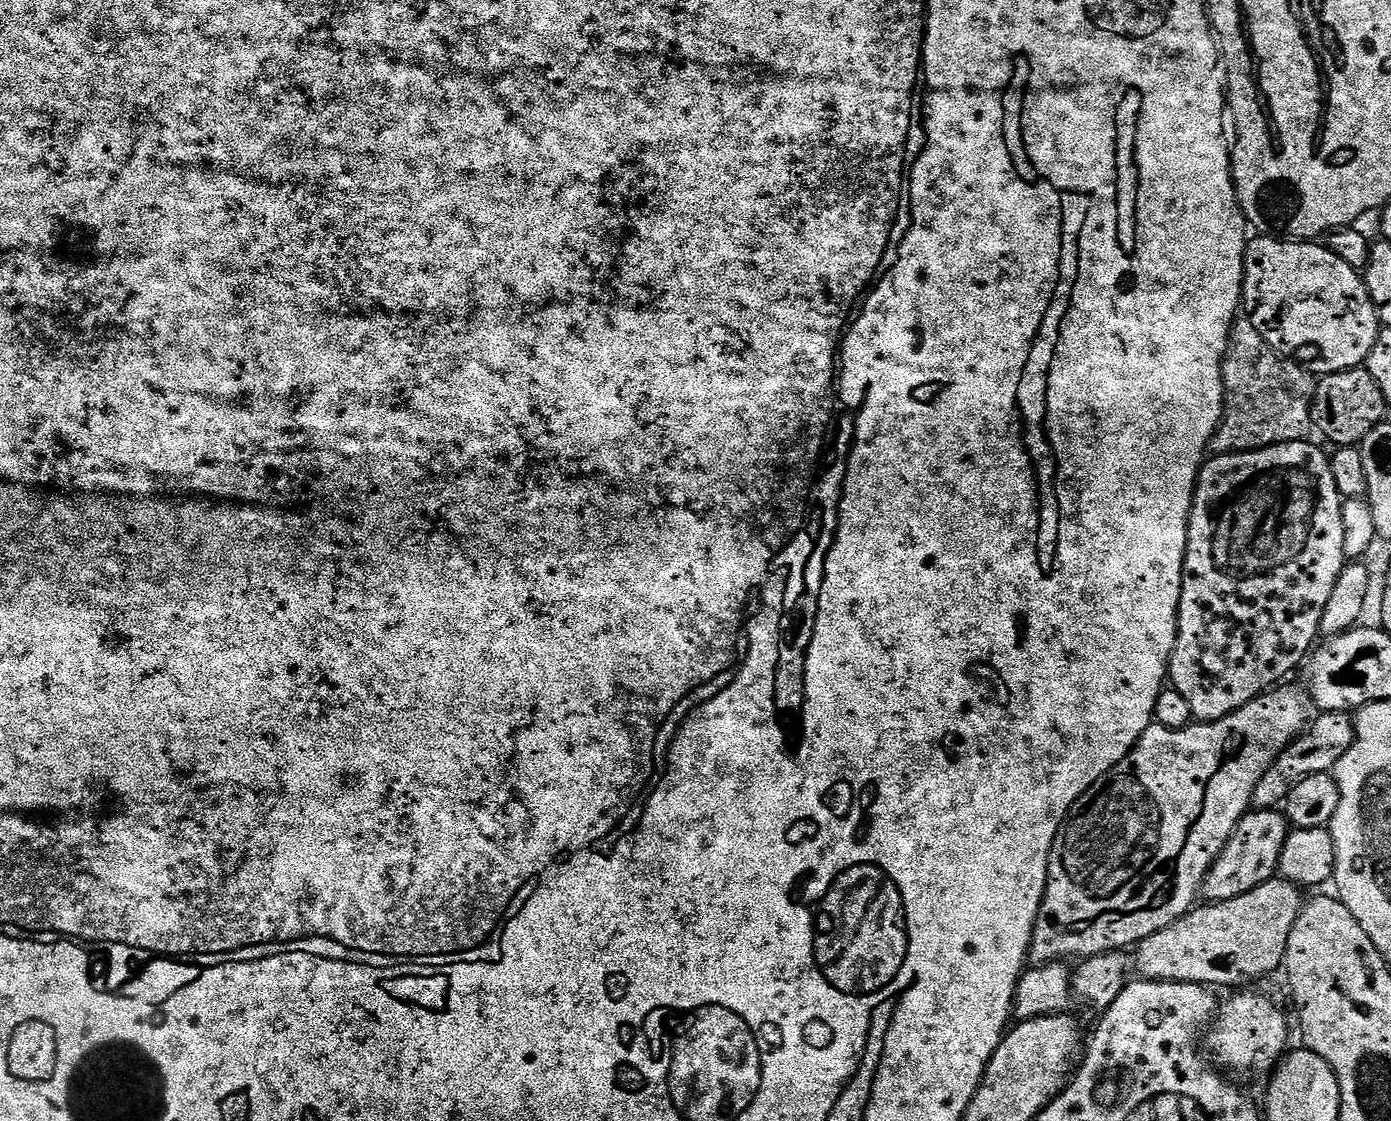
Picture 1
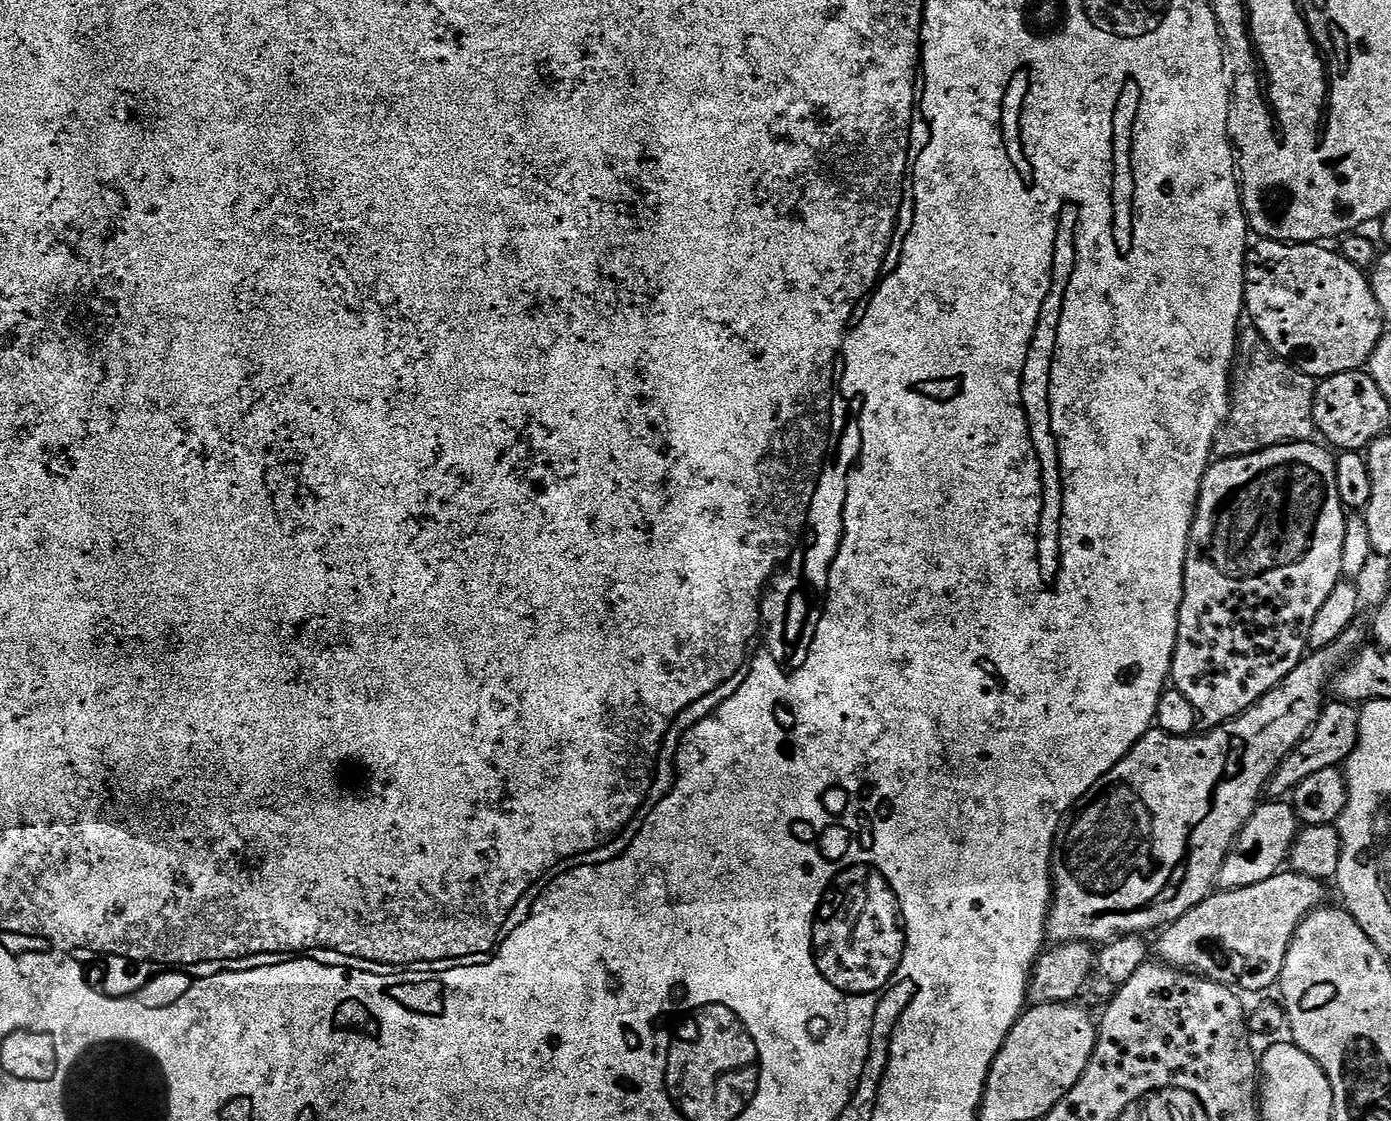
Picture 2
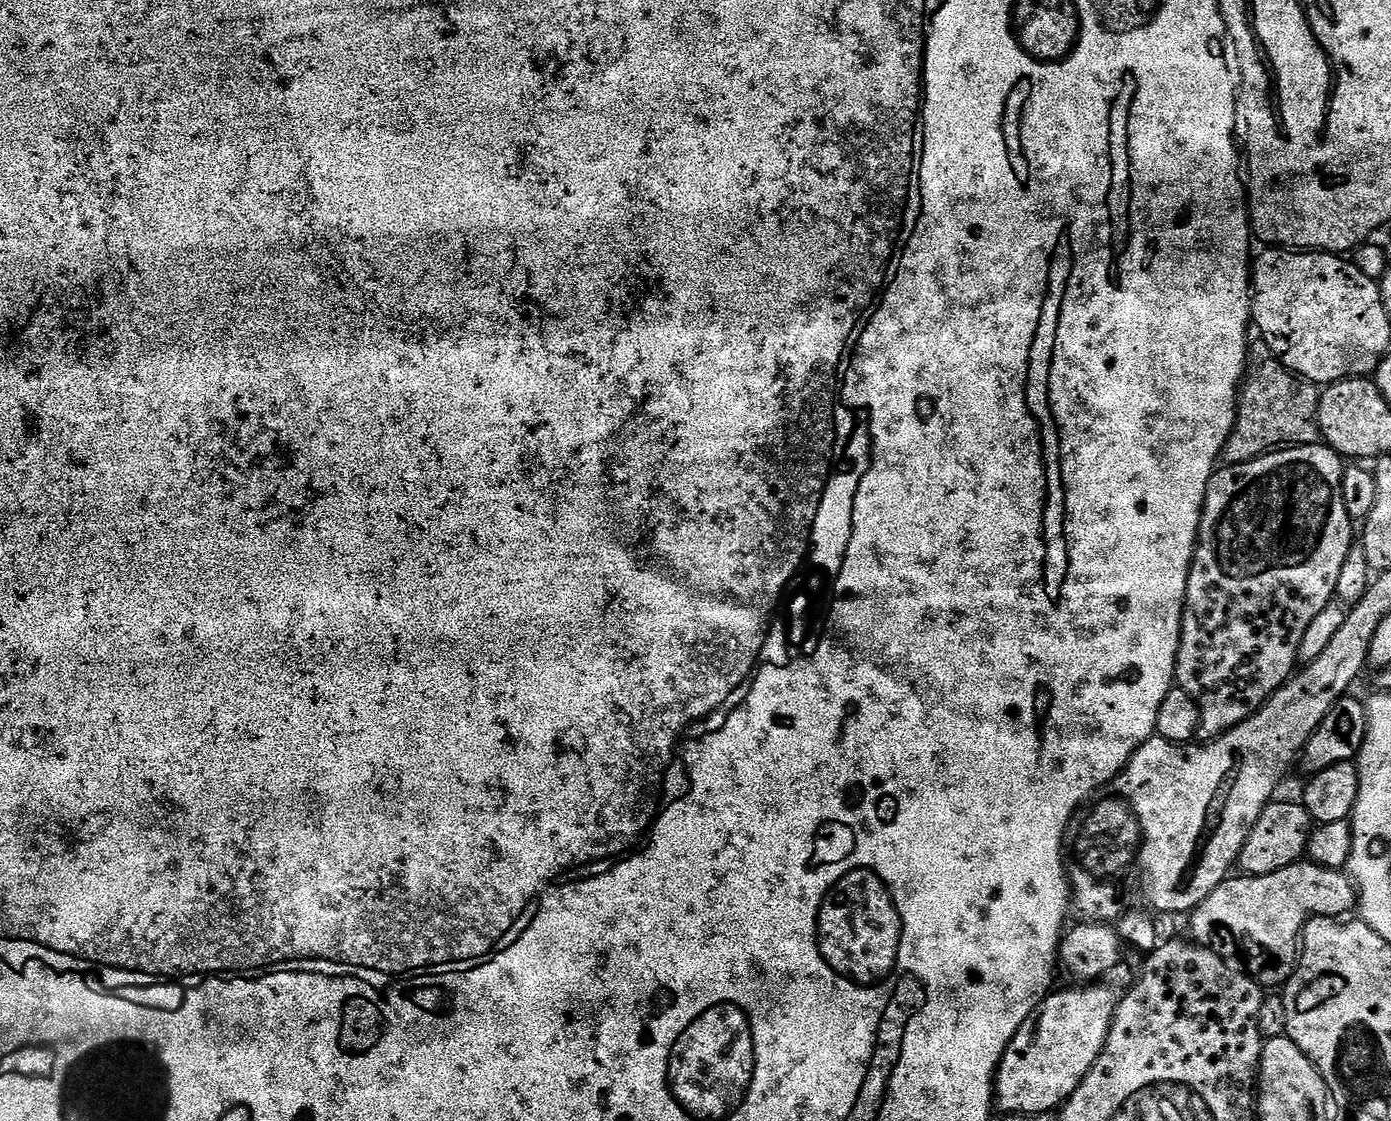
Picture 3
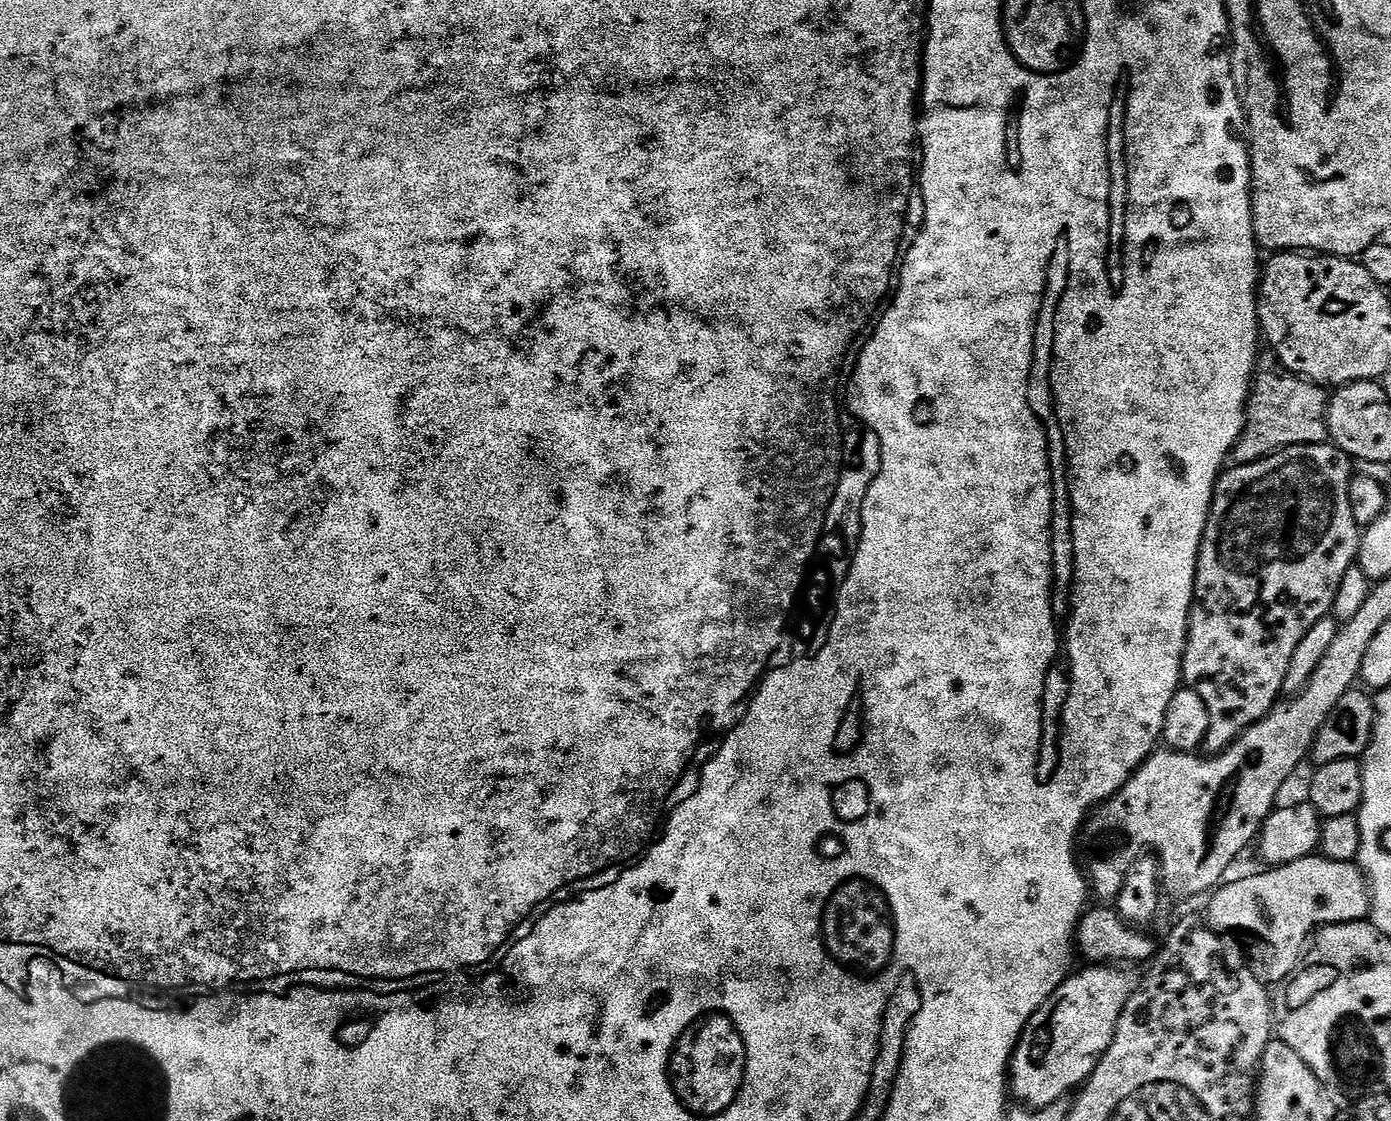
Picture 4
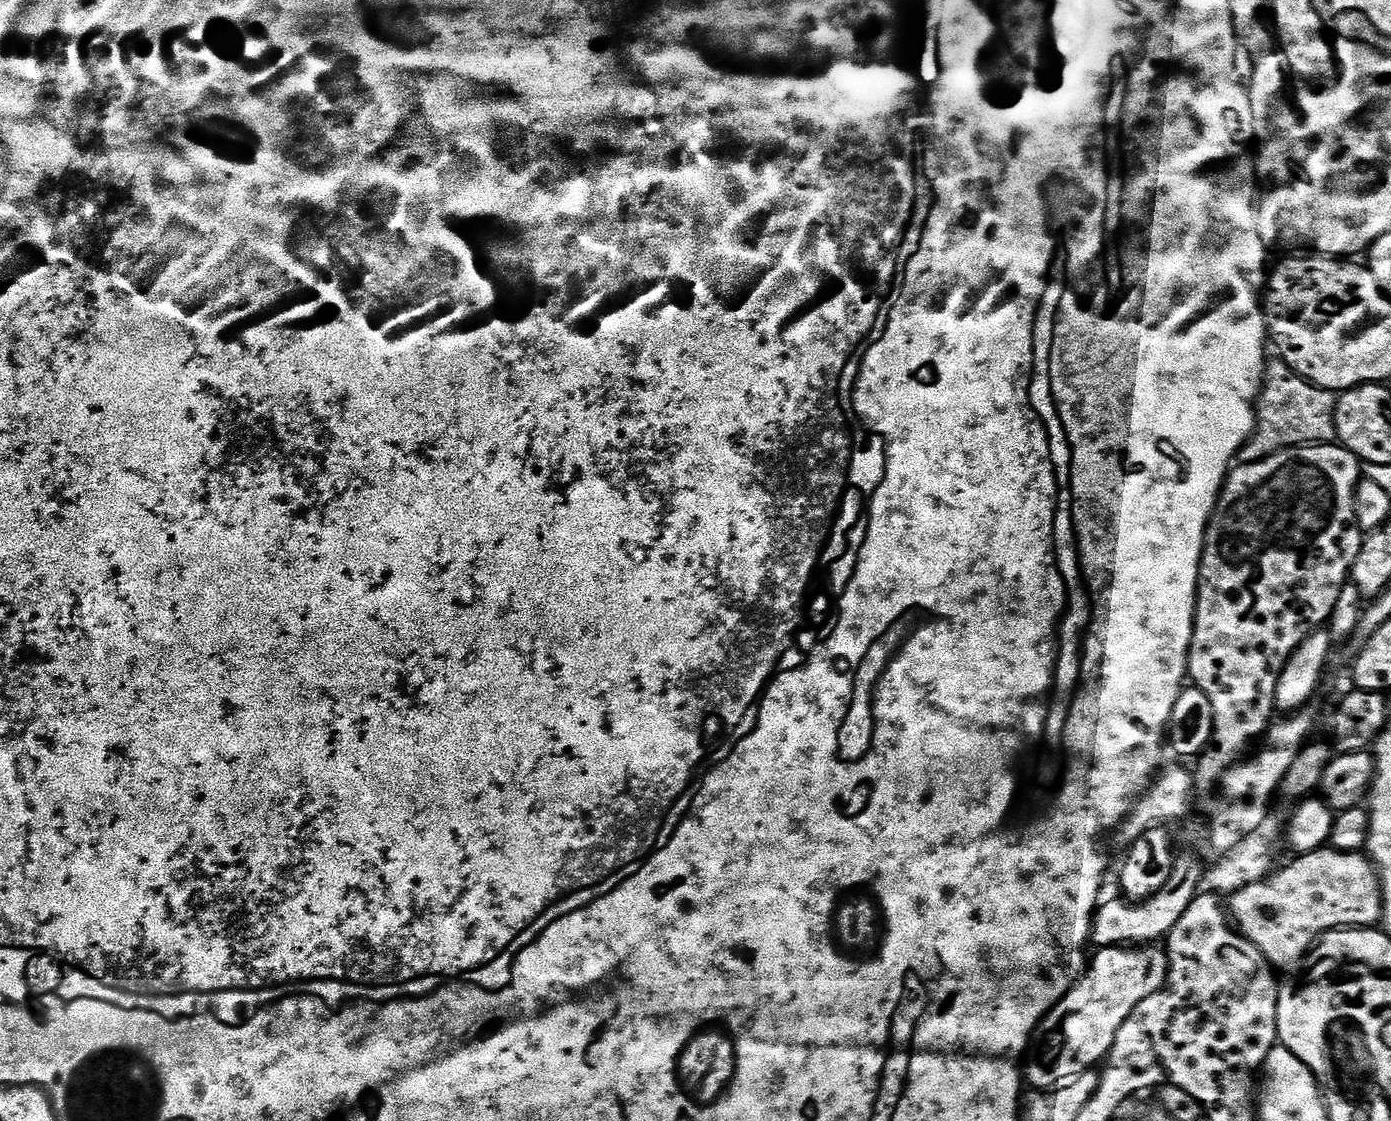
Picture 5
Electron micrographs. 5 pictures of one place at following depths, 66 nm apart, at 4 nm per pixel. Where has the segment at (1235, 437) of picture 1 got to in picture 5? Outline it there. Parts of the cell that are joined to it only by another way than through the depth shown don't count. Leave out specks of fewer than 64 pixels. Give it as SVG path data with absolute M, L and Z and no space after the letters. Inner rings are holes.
M1273 358L1264 369L1264 387L1256 399L1256 429L1237 454L1235 463L1256 464L1285 448L1331 444L1336 440L1337 393L1303 380L1286 361Z

